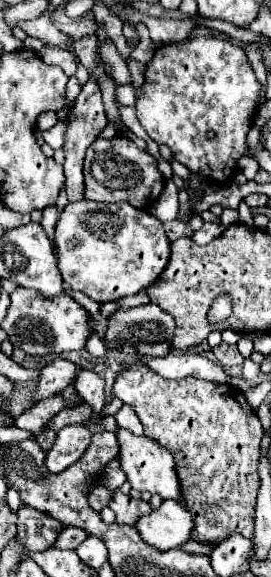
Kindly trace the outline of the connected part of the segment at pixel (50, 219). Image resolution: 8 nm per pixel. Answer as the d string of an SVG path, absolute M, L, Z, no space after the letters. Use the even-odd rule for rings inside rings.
M49 206L48 208L45 208L43 210L42 220L40 222L48 238L52 242L55 254L57 253L57 250L54 242L54 232L55 232L55 225L58 221L59 215L60 213L58 212L56 206Z

